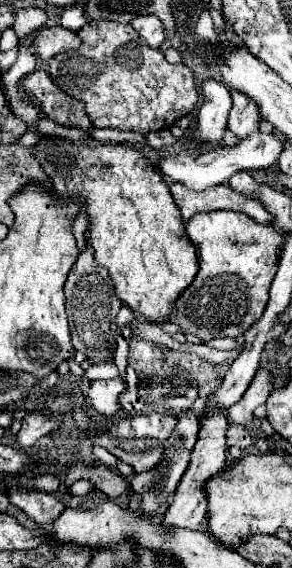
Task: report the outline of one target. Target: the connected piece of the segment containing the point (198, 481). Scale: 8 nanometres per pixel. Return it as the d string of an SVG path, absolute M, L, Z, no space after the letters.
M210 413L204 417L202 429L198 435L198 443L194 445L194 451L192 451L190 465L188 465L176 493L172 495L170 507L166 509L166 513L160 521L162 527L170 527L170 529L186 527L190 531L200 529L200 523L204 521L204 515L206 515L206 493L204 493L206 477L216 475L226 465L226 425L228 425L228 421L226 421L224 413Z

